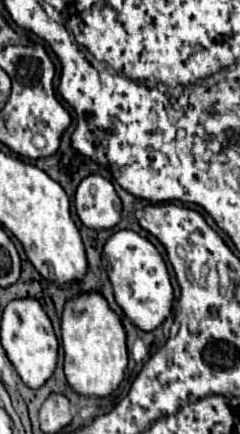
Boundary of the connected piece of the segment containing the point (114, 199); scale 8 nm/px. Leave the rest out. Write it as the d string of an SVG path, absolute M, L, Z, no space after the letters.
M93 174L77 186L75 212L87 228L109 230L121 220L121 200L107 178Z

